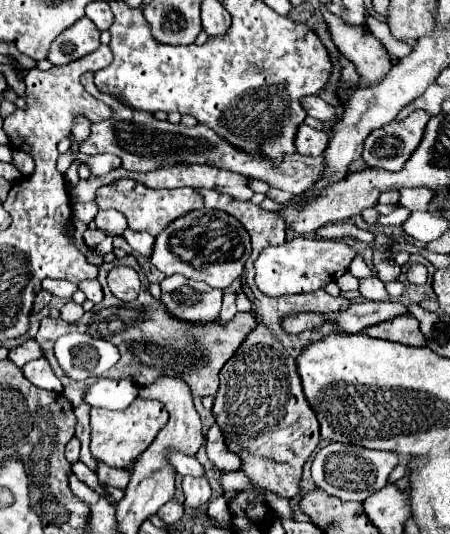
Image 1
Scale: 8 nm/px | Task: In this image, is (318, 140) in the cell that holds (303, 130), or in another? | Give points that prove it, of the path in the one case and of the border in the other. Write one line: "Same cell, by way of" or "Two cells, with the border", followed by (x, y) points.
Same cell, by way of (317, 139)

